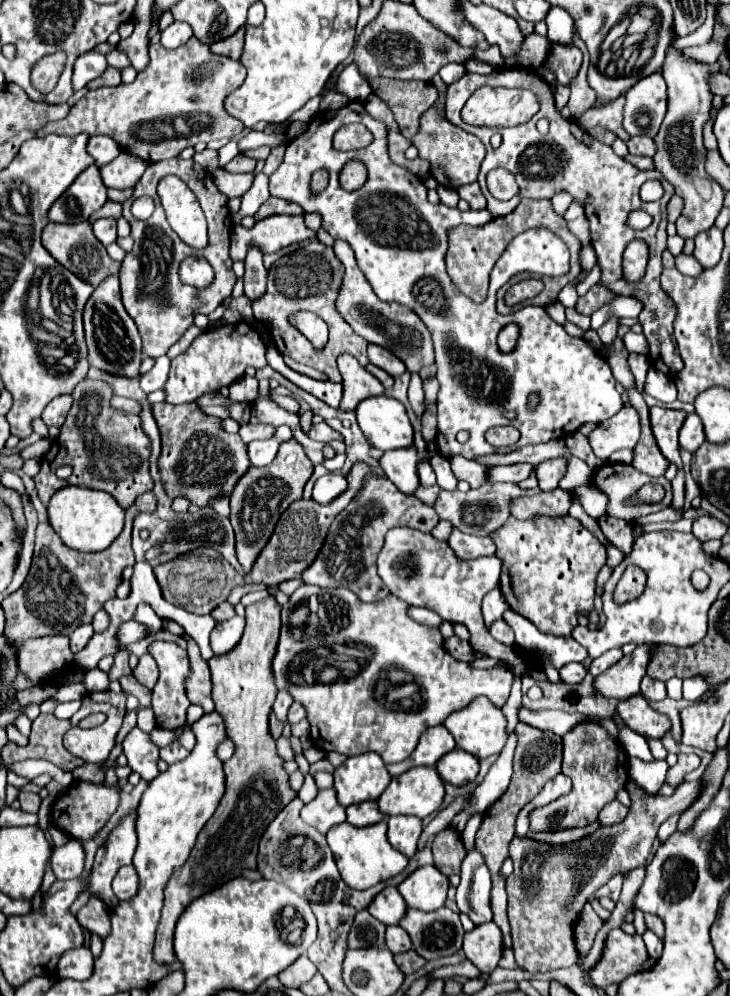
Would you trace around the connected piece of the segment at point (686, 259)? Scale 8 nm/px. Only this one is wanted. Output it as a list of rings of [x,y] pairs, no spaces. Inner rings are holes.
[[[680,254],[676,258],[676,268],[682,272],[682,274],[688,274],[688,276],[698,276],[704,268],[702,264],[694,258],[694,256],[686,256],[686,254]]]

